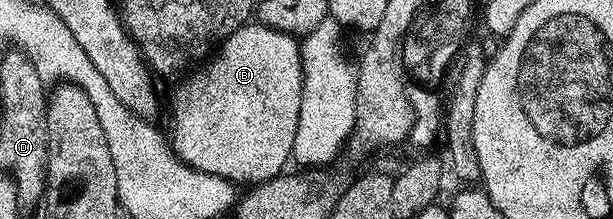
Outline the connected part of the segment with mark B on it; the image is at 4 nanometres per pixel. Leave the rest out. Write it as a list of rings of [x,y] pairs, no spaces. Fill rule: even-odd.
[[[255,21],[239,27],[237,31],[230,33],[230,37],[219,44],[215,54],[213,54],[203,65],[197,66],[195,70],[191,72],[193,75],[177,89],[176,96],[172,99],[172,135],[170,131],[172,150],[175,151],[179,159],[183,160],[184,163],[190,165],[194,169],[198,169],[202,173],[210,173],[211,175],[217,175],[218,177],[227,179],[228,182],[233,185],[239,185],[239,183],[248,183],[244,185],[255,185],[257,183],[265,183],[268,179],[273,179],[273,177],[281,174],[281,172],[287,168],[284,166],[290,163],[292,159],[294,133],[298,127],[298,109],[302,103],[301,95],[304,75],[301,71],[300,44],[297,36],[278,33],[274,29],[266,29]]]

